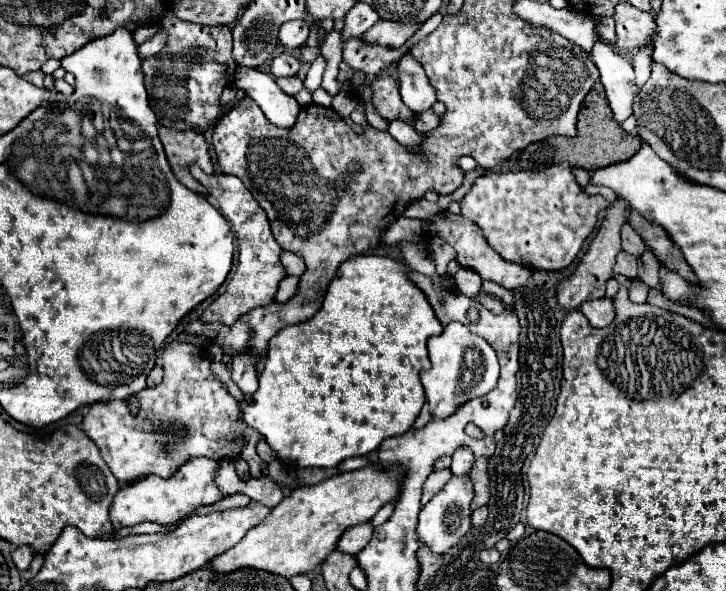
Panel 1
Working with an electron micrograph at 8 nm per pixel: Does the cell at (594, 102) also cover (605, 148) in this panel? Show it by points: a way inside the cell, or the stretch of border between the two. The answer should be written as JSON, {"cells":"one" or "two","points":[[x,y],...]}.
{"cells":"one","points":[[596,126]]}

